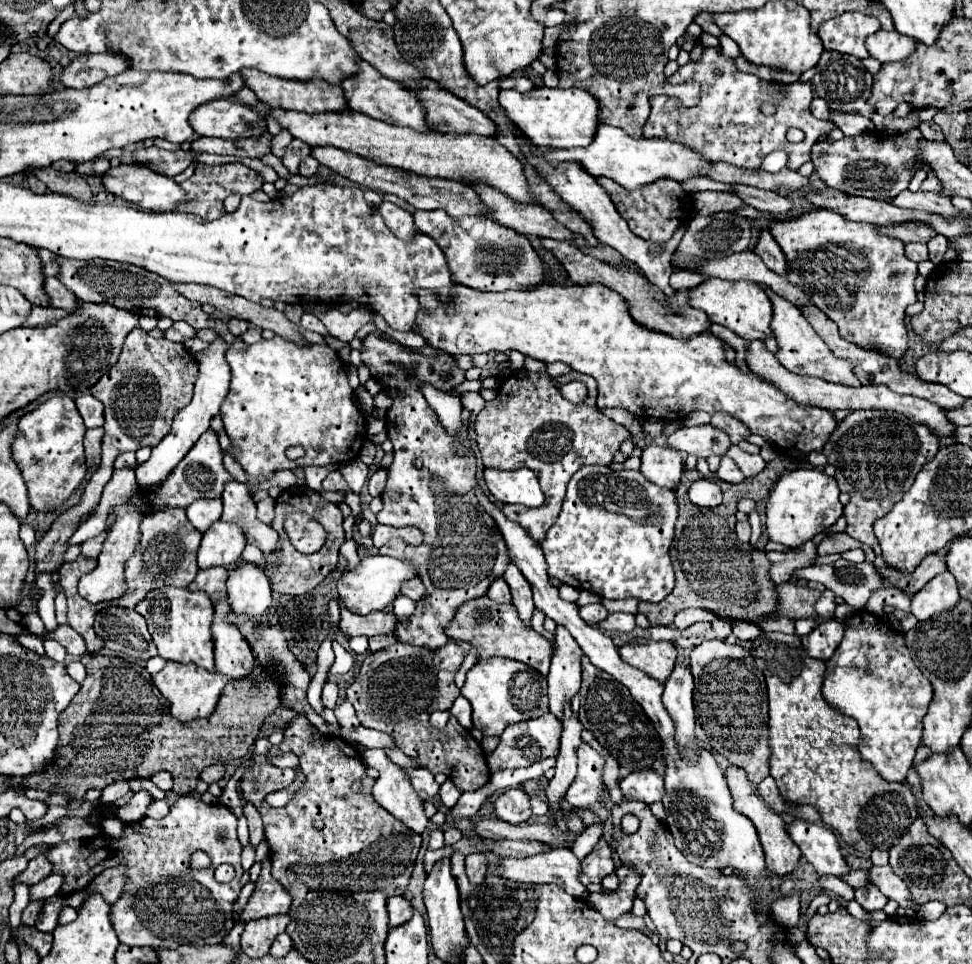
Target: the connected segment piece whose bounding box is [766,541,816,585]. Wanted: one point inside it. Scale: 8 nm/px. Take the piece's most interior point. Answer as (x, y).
(781, 564)

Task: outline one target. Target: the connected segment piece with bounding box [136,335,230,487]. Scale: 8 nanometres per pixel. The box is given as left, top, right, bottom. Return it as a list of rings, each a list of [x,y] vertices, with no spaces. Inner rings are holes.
[[[218,335],[202,353],[196,355],[198,361],[198,379],[194,383],[194,397],[192,401],[174,417],[170,433],[152,449],[152,457],[136,467],[136,481],[140,487],[158,487],[170,475],[170,471],[180,463],[180,459],[190,451],[190,447],[200,439],[202,433],[210,429],[210,419],[220,413],[220,405],[228,395],[230,385],[230,367],[224,359],[228,343]]]

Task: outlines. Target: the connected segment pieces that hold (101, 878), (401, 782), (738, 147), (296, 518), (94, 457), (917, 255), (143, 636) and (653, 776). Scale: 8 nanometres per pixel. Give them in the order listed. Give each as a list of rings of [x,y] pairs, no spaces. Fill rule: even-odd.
[[[122,865],[110,867],[110,869],[102,871],[102,873],[94,879],[92,889],[98,891],[98,893],[102,893],[108,903],[116,903],[116,899],[122,897],[126,879],[128,879],[128,877],[126,877],[126,867],[122,867]]]
[[[366,749],[362,753],[366,767],[378,769],[378,779],[374,783],[374,799],[392,815],[396,815],[406,827],[416,833],[424,833],[428,827],[428,817],[422,809],[422,799],[410,787],[406,771],[394,765],[384,749]]]
[[[704,49],[700,61],[688,61],[682,65],[668,83],[682,83],[682,79],[698,79],[702,85],[702,99],[696,107],[682,107],[678,99],[656,95],[650,97],[652,113],[644,125],[646,137],[668,137],[684,143],[700,151],[708,161],[730,163],[736,167],[758,169],[762,159],[774,151],[784,149],[788,153],[788,167],[798,169],[806,161],[810,161],[810,149],[820,139],[820,135],[828,135],[836,125],[832,121],[822,121],[812,117],[810,101],[812,101],[812,83],[770,83],[762,81],[756,75],[742,73],[734,67],[732,59],[724,59],[718,49]],[[762,103],[774,103],[776,113],[764,115],[760,111]],[[790,127],[798,127],[804,131],[806,139],[802,143],[786,141],[786,131]]]
[[[304,513],[288,515],[284,529],[300,553],[316,553],[326,539],[326,531],[320,527],[320,523]]]
[[[88,429],[84,435],[84,447],[86,447],[86,463],[88,467],[98,467],[100,463],[100,443],[102,443],[104,429]]]
[[[908,243],[906,245],[906,257],[920,263],[920,261],[928,261],[928,247],[924,243]]]
[[[106,607],[98,611],[94,631],[104,641],[104,655],[122,657],[132,663],[158,655],[144,617],[134,609]]]
[[[636,771],[620,781],[620,789],[624,793],[624,799],[652,805],[656,801],[662,801],[664,779],[656,771]]]

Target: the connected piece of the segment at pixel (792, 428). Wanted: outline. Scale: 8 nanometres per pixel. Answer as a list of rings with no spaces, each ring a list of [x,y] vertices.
[[[542,283],[538,287],[532,287],[532,289],[526,289],[526,291],[504,291],[504,293],[486,293],[486,291],[478,291],[478,289],[472,289],[472,287],[466,287],[466,285],[456,285],[454,291],[452,291],[452,305],[448,309],[444,309],[436,295],[432,291],[418,291],[418,297],[420,297],[420,303],[422,303],[422,311],[418,313],[418,327],[416,331],[428,341],[428,345],[436,347],[436,349],[442,349],[450,355],[474,355],[474,353],[490,353],[490,351],[520,351],[524,355],[530,355],[532,359],[538,359],[538,361],[544,361],[544,363],[556,363],[556,361],[562,361],[566,365],[570,365],[574,371],[578,373],[586,373],[590,377],[596,379],[598,383],[598,401],[596,401],[596,407],[598,409],[606,409],[606,407],[618,407],[618,409],[626,409],[630,413],[634,413],[636,417],[640,419],[660,419],[660,421],[684,421],[688,417],[688,413],[692,411],[708,411],[710,415],[712,413],[728,413],[736,419],[740,419],[752,433],[756,435],[762,435],[766,439],[770,439],[774,445],[778,445],[780,449],[792,449],[794,457],[806,457],[810,451],[822,451],[824,443],[828,441],[830,433],[836,429],[836,421],[834,421],[834,415],[826,409],[818,409],[818,407],[806,407],[806,405],[800,405],[792,399],[788,399],[784,393],[780,393],[776,387],[770,387],[764,379],[758,379],[754,373],[740,373],[738,367],[734,363],[728,363],[724,361],[724,341],[714,337],[712,333],[702,333],[702,335],[696,335],[688,341],[680,341],[680,339],[674,339],[670,335],[662,335],[662,333],[656,333],[656,331],[648,331],[644,327],[640,327],[638,323],[634,323],[634,319],[630,317],[628,313],[628,307],[626,307],[626,301],[612,289],[600,285],[600,283],[592,283],[592,285],[568,285],[568,287],[562,287],[562,285],[548,285],[548,283]]]

